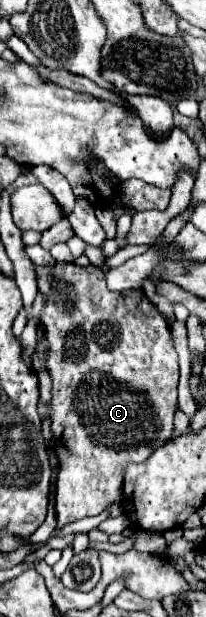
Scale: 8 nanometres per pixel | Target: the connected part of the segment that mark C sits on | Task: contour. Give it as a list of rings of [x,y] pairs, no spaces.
[[[55,264],[55,266],[35,266],[39,276],[39,290],[47,294],[47,304],[41,312],[41,324],[45,326],[45,334],[49,340],[49,358],[47,368],[53,378],[53,400],[51,400],[51,432],[53,432],[53,452],[59,458],[59,472],[55,482],[55,510],[57,510],[57,522],[59,528],[81,520],[85,516],[97,516],[101,514],[109,504],[121,502],[121,468],[127,462],[145,462],[157,448],[167,444],[173,438],[173,416],[177,410],[177,382],[179,382],[179,364],[177,364],[177,352],[173,348],[171,340],[171,324],[167,316],[141,292],[141,290],[129,290],[129,292],[111,292],[105,286],[103,270],[97,266],[71,266],[71,264]]]

